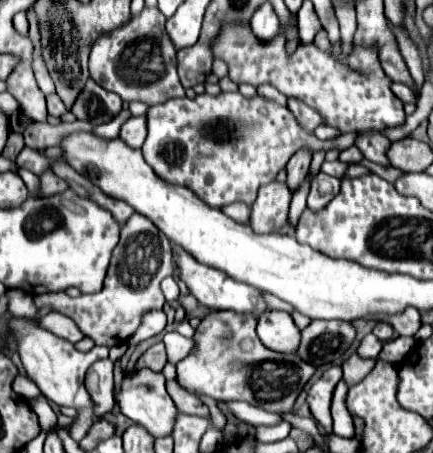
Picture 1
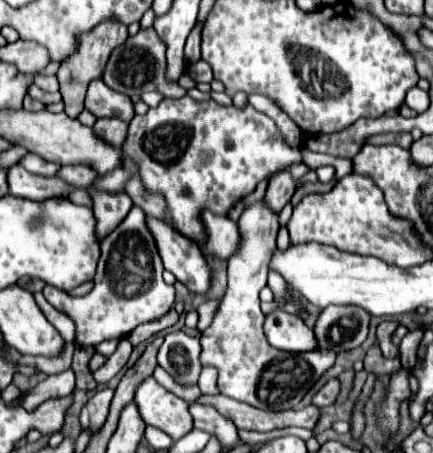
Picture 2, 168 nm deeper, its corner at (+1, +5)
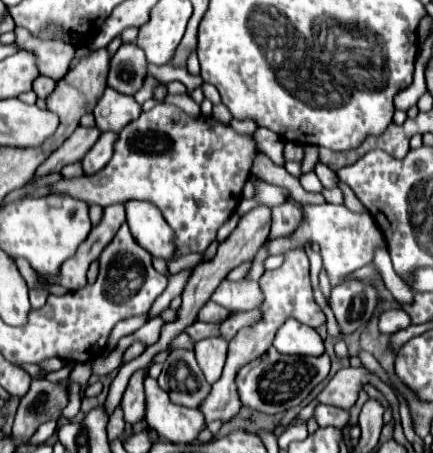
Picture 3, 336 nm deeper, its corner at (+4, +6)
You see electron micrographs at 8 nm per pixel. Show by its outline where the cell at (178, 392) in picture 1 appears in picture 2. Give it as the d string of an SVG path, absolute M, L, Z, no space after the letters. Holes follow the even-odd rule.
M201 395L195 399L195 403L211 405L221 415L229 417L237 429L249 429L249 431L273 431L283 427L305 427L313 429L319 419L319 409L315 405L309 405L301 411L261 411L257 407L251 407L247 403L229 399L225 395Z

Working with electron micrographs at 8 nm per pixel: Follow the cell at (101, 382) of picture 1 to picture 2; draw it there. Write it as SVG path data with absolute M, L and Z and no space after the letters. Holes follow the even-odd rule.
M101 389L97 391L83 407L81 411L81 427L87 429L91 427L93 433L99 431L97 427L105 423L107 415L109 415L109 405L111 405L111 399L113 399L113 389Z

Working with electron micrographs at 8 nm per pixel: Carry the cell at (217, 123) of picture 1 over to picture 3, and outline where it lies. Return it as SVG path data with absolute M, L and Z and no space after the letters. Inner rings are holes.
M160 104L148 112L142 112L138 120L132 120L120 132L112 160L92 176L78 176L60 180L54 184L54 192L66 192L88 204L125 203L128 200L146 200L160 208L164 220L174 230L174 256L190 252L202 254L210 242L216 240L218 228L232 216L242 196L242 188L250 176L252 160L256 156L256 144L248 136L236 134L228 124L216 122L212 116L190 118L186 112L172 104Z

